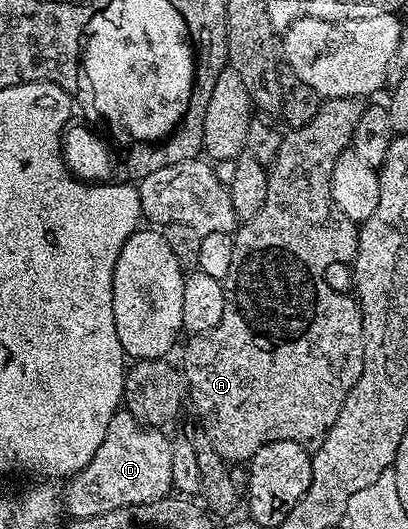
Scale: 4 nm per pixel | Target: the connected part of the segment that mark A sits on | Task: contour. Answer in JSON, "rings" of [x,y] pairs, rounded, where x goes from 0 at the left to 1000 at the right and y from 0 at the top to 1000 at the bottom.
{"rings":[[[799,185],[784,195],[762,219],[762,227],[750,238],[730,238],[711,244],[696,255],[684,272],[679,301],[657,316],[654,327],[654,378],[645,378],[645,393],[615,416],[591,420],[576,440],[569,444],[571,467],[566,469],[566,503],[547,527],[551,544],[551,565],[547,567],[547,605],[527,612],[495,631],[475,631],[461,641],[453,664],[444,669],[439,698],[449,709],[449,720],[458,732],[461,758],[473,758],[473,775],[483,781],[483,790],[493,796],[493,805],[502,811],[502,820],[512,826],[510,841],[537,862],[547,862],[564,877],[600,877],[613,866],[645,847],[645,839],[664,839],[674,832],[723,832],[723,839],[750,847],[775,847],[784,843],[811,802],[831,786],[860,733],[880,718],[890,703],[895,686],[895,629],[885,611],[885,580],[875,577],[875,565],[863,554],[833,556],[821,543],[806,541],[797,527],[797,509],[816,503],[824,495],[863,497],[875,482],[875,437],[877,422],[863,420],[821,386],[811,371],[811,325],[821,318],[821,302],[831,299],[841,285],[858,282],[870,250],[870,234],[880,234],[880,219],[890,206],[890,193],[882,185]]]}

